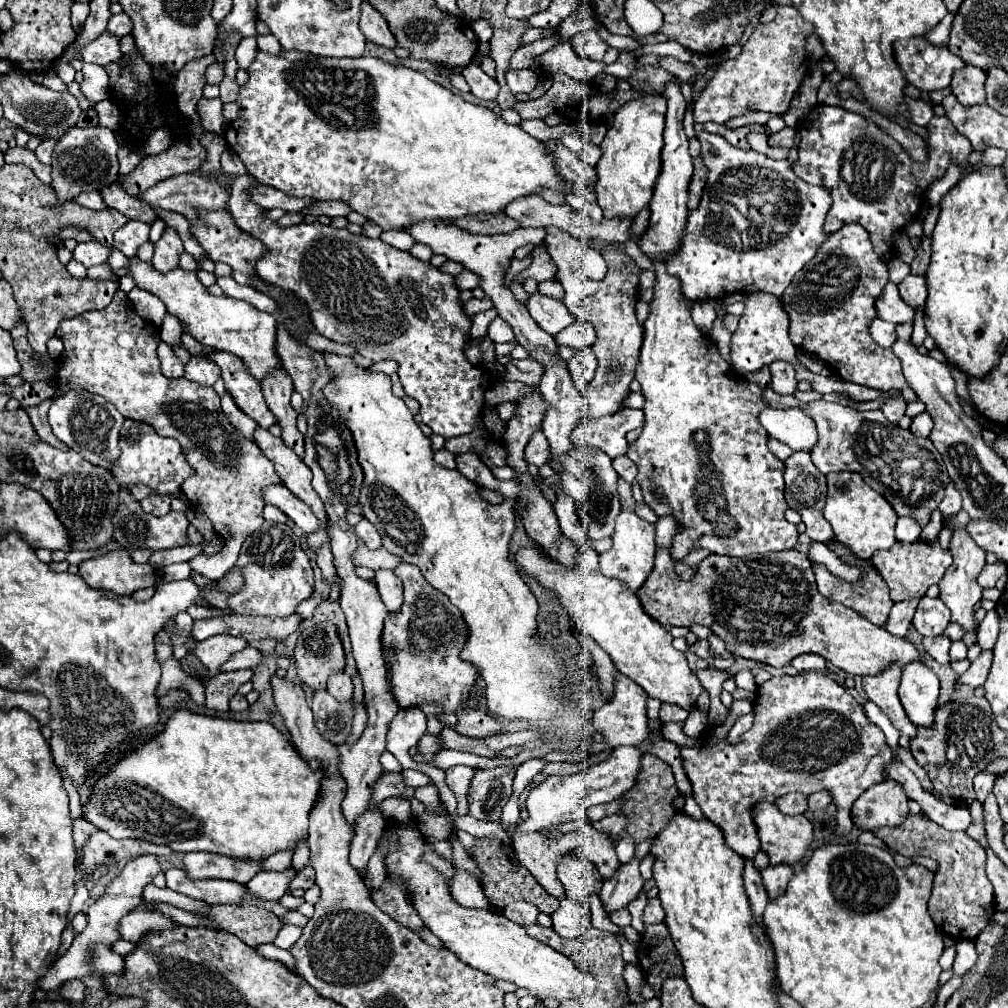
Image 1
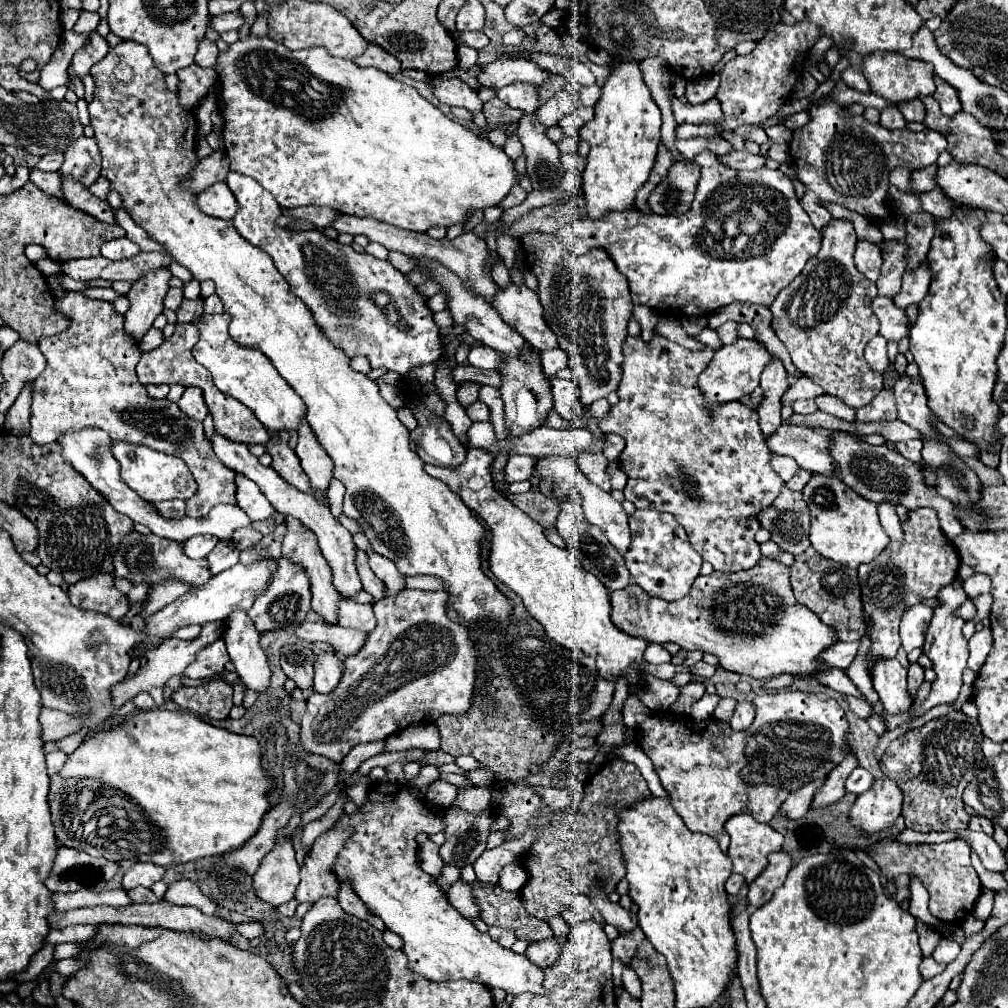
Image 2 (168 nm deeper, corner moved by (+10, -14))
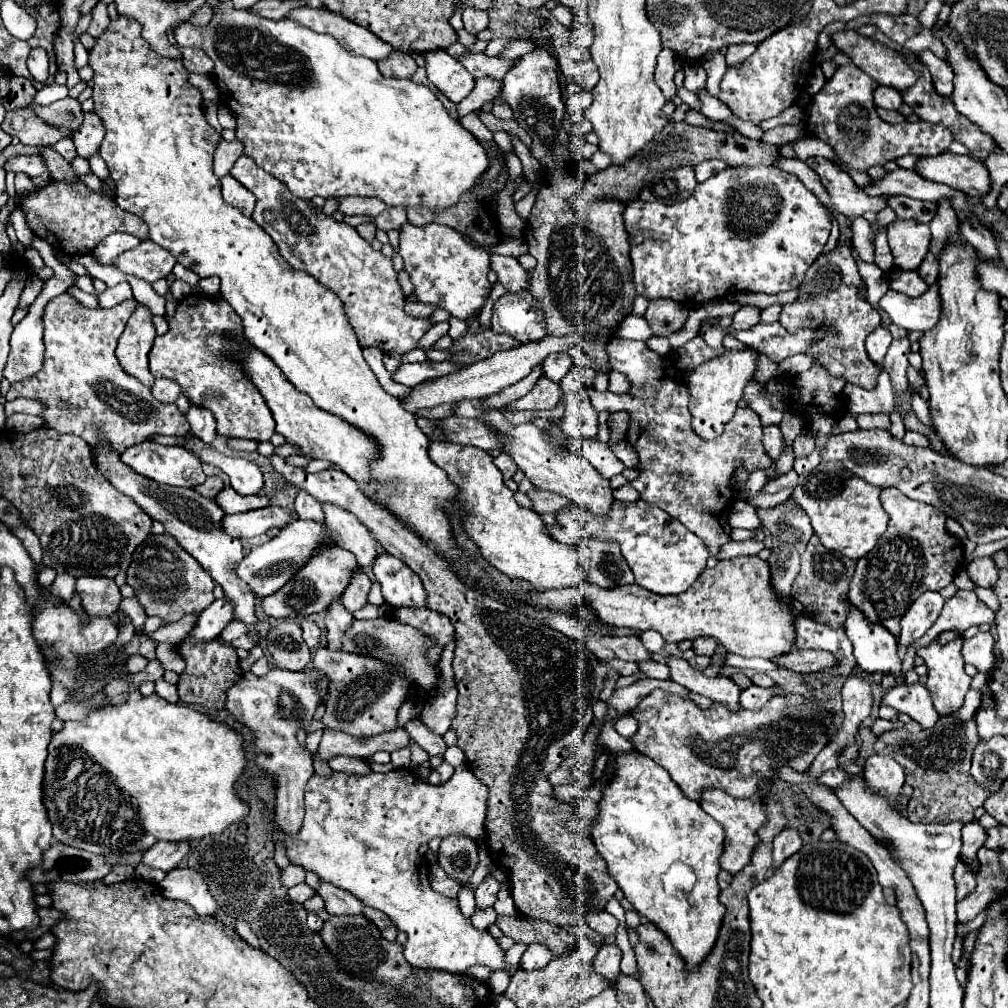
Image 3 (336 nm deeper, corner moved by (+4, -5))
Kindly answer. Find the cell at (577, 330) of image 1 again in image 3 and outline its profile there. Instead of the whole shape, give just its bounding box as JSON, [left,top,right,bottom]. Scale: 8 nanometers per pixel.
[543,352,573,382]

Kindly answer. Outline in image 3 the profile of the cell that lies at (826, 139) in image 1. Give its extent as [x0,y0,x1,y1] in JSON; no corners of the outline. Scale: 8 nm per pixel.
[807,64,953,172]

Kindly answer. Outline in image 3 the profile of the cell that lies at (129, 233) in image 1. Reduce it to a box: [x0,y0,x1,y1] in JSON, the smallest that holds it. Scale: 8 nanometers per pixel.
[93,232,141,264]

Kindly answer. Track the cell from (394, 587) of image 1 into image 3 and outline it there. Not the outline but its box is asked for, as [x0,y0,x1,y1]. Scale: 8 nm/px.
[323,506,377,568]

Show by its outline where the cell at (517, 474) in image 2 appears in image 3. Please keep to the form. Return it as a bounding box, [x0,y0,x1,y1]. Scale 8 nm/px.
[493,452,517,480]

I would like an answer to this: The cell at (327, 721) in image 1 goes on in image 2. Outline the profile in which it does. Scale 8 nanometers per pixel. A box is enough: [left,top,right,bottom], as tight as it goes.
[301,589,477,763]

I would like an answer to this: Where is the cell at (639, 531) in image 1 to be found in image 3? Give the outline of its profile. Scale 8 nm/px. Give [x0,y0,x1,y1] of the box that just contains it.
[481,410,615,516]

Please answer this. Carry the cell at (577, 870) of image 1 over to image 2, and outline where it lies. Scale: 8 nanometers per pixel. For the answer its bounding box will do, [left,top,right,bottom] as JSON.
[563,895,601,927]

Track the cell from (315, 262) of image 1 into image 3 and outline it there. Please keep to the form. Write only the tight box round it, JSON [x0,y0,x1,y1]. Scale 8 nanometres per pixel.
[231,156,433,354]

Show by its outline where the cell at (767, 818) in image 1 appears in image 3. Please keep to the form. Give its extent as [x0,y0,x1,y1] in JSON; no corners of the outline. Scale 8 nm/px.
[699,788,767,874]

